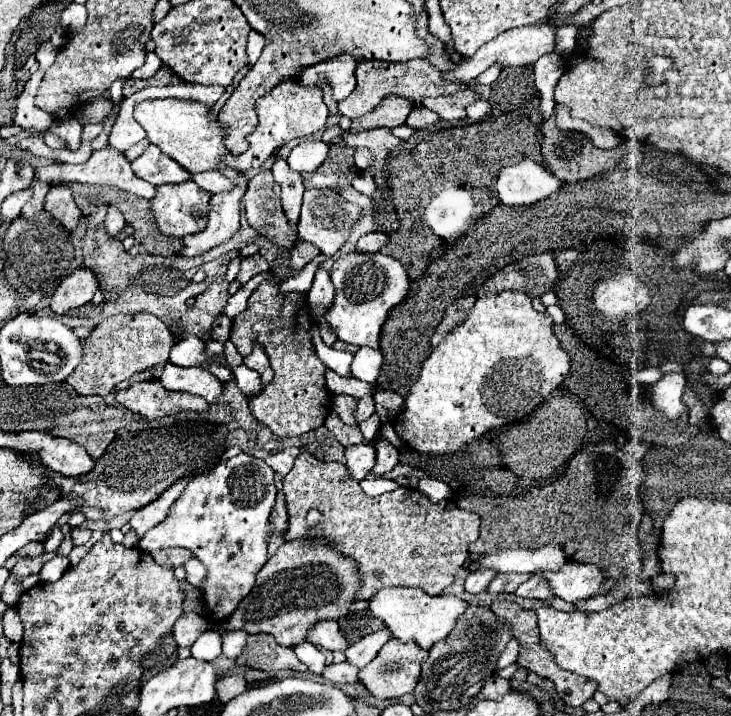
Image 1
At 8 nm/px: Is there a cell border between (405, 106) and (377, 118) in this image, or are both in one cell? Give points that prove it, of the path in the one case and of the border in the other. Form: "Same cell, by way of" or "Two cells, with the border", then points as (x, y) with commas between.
Same cell, by way of (391, 112)

